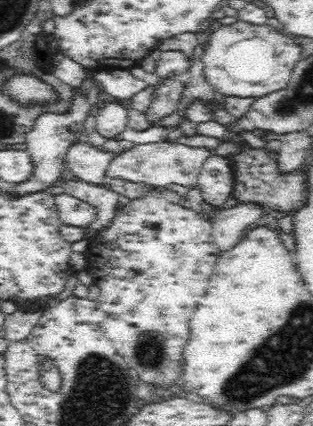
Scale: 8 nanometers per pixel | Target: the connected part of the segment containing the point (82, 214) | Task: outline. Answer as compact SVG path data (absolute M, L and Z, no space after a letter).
M68 194L50 195L56 210L56 219L62 225L85 227L90 224L95 209L86 202Z

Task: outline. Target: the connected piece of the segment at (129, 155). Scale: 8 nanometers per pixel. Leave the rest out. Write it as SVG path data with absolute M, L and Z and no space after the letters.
M150 142L130 146L129 150L120 153L112 161L107 171L108 177L120 177L132 182L151 184L164 189L171 183L194 187L197 176L203 168L204 162L213 156L214 152L208 148L190 148L179 143Z

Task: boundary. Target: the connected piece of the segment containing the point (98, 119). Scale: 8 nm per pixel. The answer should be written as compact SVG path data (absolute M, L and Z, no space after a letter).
M108 100L94 117L96 131L106 139L122 133L127 128L128 105L123 101Z

